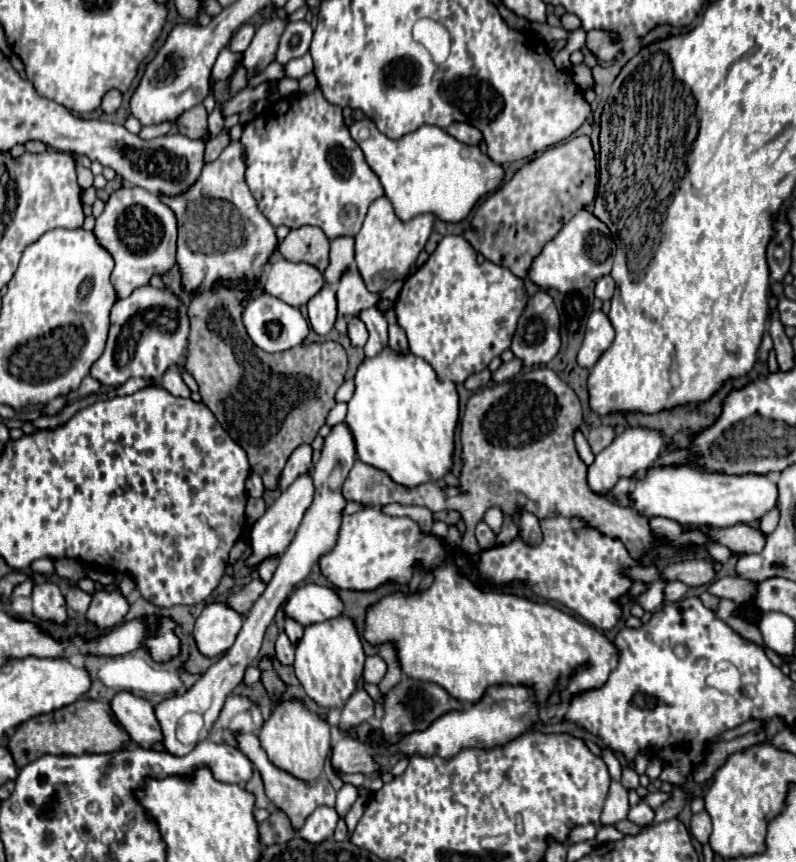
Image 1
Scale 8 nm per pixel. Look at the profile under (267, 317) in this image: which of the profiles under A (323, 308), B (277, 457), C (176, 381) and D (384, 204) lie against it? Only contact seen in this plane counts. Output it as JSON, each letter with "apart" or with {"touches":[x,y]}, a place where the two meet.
{"A":{"touches":[309,326]},"B":{"touches":[256,345]},"C":"apart","D":"apart"}

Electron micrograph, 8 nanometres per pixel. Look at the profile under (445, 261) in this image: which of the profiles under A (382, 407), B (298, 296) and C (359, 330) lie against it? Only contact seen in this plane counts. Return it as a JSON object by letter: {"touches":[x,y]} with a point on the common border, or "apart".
{"A":{"touches":[431,367]},"B":"apart","C":"apart"}

